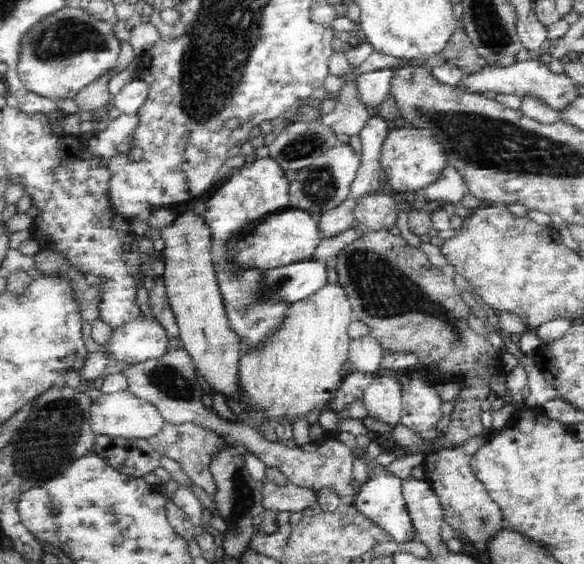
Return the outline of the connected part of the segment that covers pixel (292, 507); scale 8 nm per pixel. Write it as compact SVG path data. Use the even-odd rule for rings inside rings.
M289 483L278 486L272 494L265 495L262 502L263 507L277 507L280 512L302 513L317 502L316 491Z

